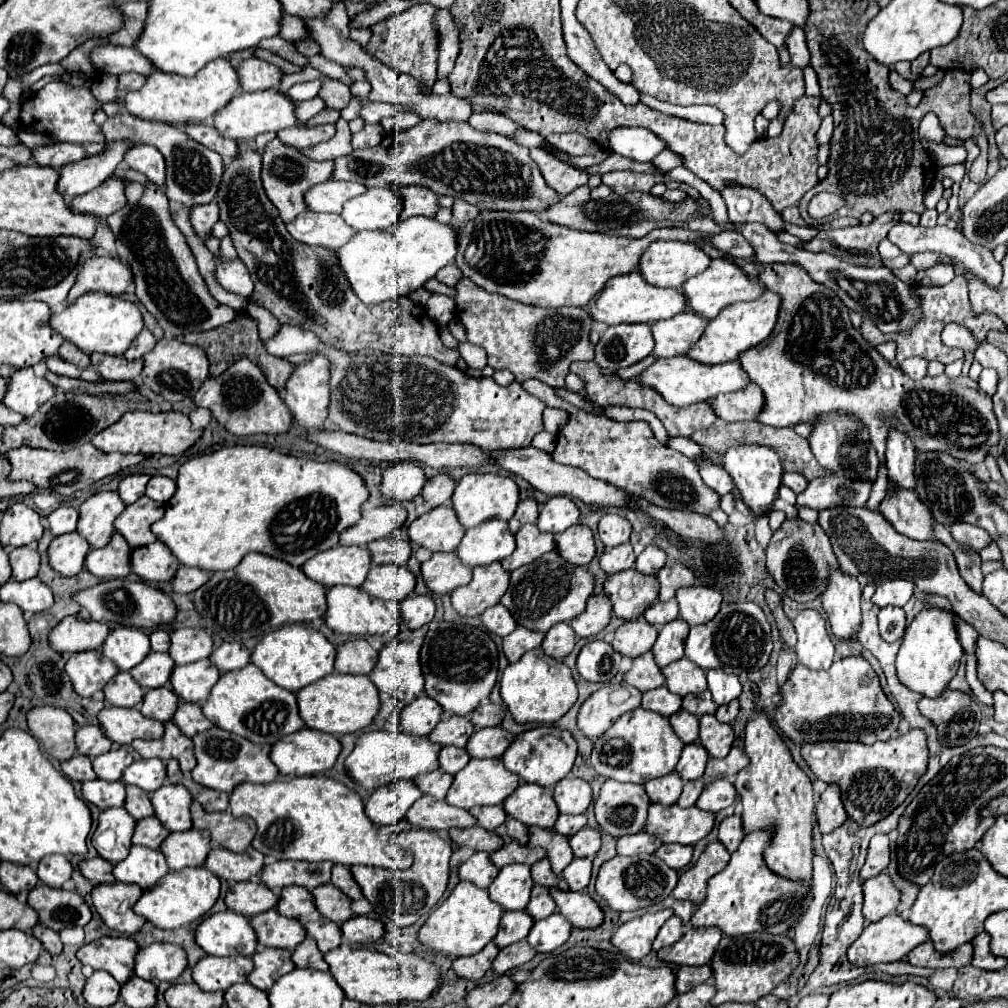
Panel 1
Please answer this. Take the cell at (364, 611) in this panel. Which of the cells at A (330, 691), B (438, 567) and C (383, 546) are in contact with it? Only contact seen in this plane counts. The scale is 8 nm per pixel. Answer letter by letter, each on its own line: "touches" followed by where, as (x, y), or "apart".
A: apart
B: apart
C: apart

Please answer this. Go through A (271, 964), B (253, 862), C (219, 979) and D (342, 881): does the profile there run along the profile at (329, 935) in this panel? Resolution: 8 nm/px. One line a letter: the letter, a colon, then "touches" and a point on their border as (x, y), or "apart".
A: apart
B: apart
C: apart
D: apart

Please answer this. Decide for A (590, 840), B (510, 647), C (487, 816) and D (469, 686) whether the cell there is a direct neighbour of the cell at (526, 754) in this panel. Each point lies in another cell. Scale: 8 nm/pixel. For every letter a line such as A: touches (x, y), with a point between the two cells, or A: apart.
A: apart
B: apart
C: apart
D: apart

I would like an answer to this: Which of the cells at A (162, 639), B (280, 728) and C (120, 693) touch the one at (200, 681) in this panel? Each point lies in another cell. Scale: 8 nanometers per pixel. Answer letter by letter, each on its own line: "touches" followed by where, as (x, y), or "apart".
A: apart
B: touches (211, 689)
C: apart

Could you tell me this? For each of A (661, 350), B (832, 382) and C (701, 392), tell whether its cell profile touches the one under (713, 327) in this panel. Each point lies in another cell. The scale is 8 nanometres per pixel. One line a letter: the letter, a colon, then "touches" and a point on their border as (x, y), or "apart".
A: touches (698, 339)
B: touches (773, 326)
C: touches (708, 364)

